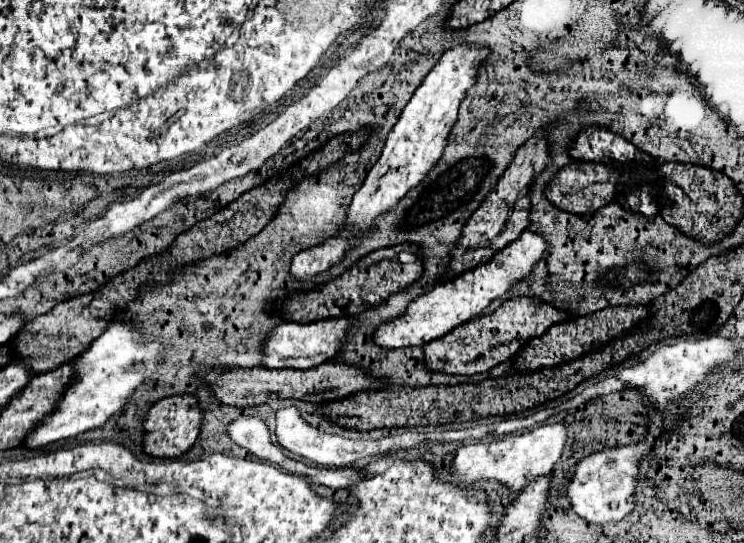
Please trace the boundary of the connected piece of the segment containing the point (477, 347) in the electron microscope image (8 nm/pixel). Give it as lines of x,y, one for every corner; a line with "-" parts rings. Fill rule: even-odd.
514,297
506,299
496,311
482,315
474,321
462,323
450,333
432,343
424,345
424,361
428,369
442,371
442,373
456,373
456,375
474,375
480,371
488,371
490,367
504,363
520,351
520,347
528,345
530,339
544,335
548,327
560,323
568,317
566,311
552,307
550,303
536,301
532,297

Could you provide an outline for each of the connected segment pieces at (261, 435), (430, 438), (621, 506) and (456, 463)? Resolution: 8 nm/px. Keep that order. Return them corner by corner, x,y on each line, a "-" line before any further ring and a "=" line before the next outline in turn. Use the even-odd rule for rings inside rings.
240,417
234,423
228,425
228,433
230,439
244,447
246,451
258,455
264,461
276,463
280,467
288,465
288,455
284,451
280,451
278,445
274,445
270,441
270,431
266,427
266,423
258,417
=
282,407
278,413
276,413
276,437
278,437
278,443
290,451
290,453
296,453
312,463
318,463
318,465
328,465
328,467
348,467
352,465
354,461
362,459
362,457
370,457
370,455
384,455
390,452
405,450
409,448
417,447
424,442
438,442
438,443
450,443
457,441
455,436
457,431
455,430
435,430
431,433
419,433
415,430
407,430
402,434
394,436
383,437
378,441
364,441
364,439
346,439
346,437
338,437
338,435
332,435
332,433
324,433
320,431
318,427
310,425
300,409
296,407
=
650,431
648,439
640,445
626,445
622,449
612,447
612,449
604,449
604,451
598,451
594,455
582,459
574,467
572,479
566,489
566,495
570,497
574,511
588,523
596,523
596,525
620,523
626,515
630,515
634,509
640,463
652,449
652,443
656,437
658,437
658,433
=
564,423
542,425
522,435
508,435
490,443
468,443
462,445
452,461
452,469
458,475
460,485
472,485
480,479
496,479
512,489
522,489
530,481
550,475
556,461
562,457
568,431

